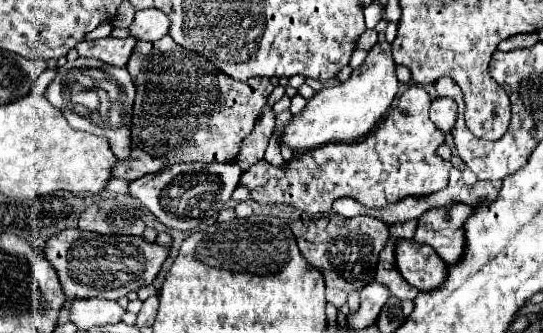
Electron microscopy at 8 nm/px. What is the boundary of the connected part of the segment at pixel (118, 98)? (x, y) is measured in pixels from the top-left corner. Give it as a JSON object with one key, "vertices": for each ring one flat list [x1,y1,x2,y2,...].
{"vertices":[[78,58,66,62,56,70,56,78,46,88,46,98,52,106,60,108,68,124,76,130,104,136,118,160,130,158,130,128,132,128,132,106,136,86,128,76,126,68,108,66,104,62]]}

